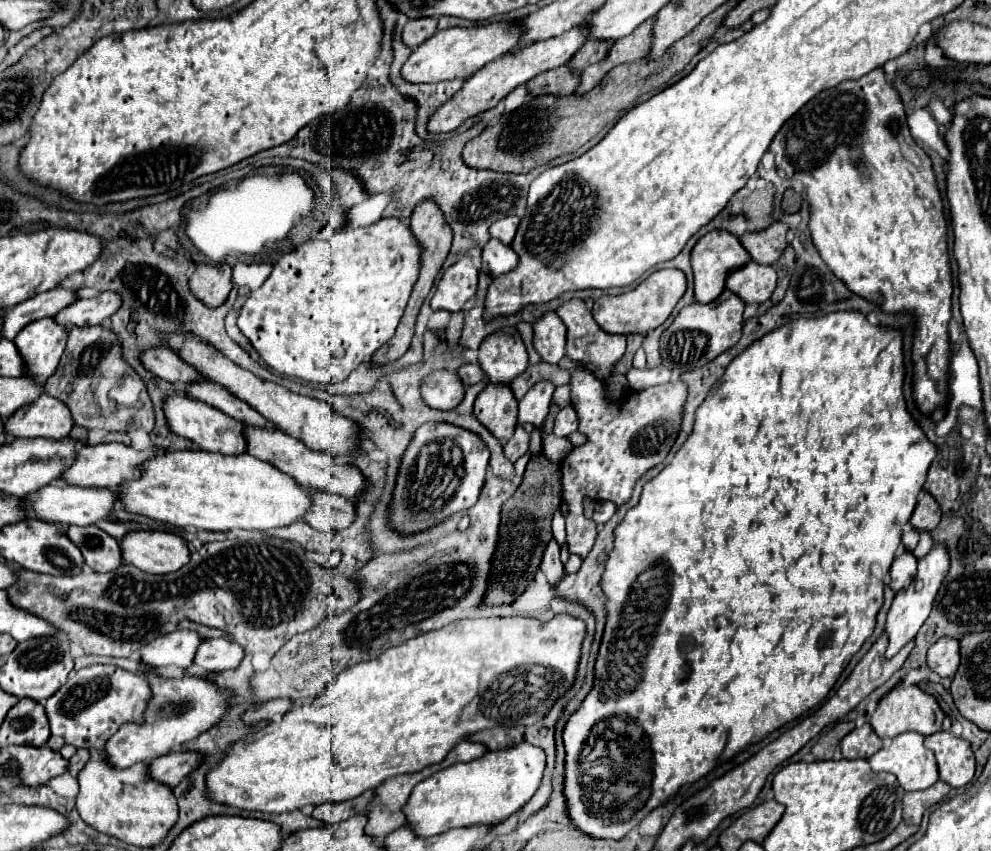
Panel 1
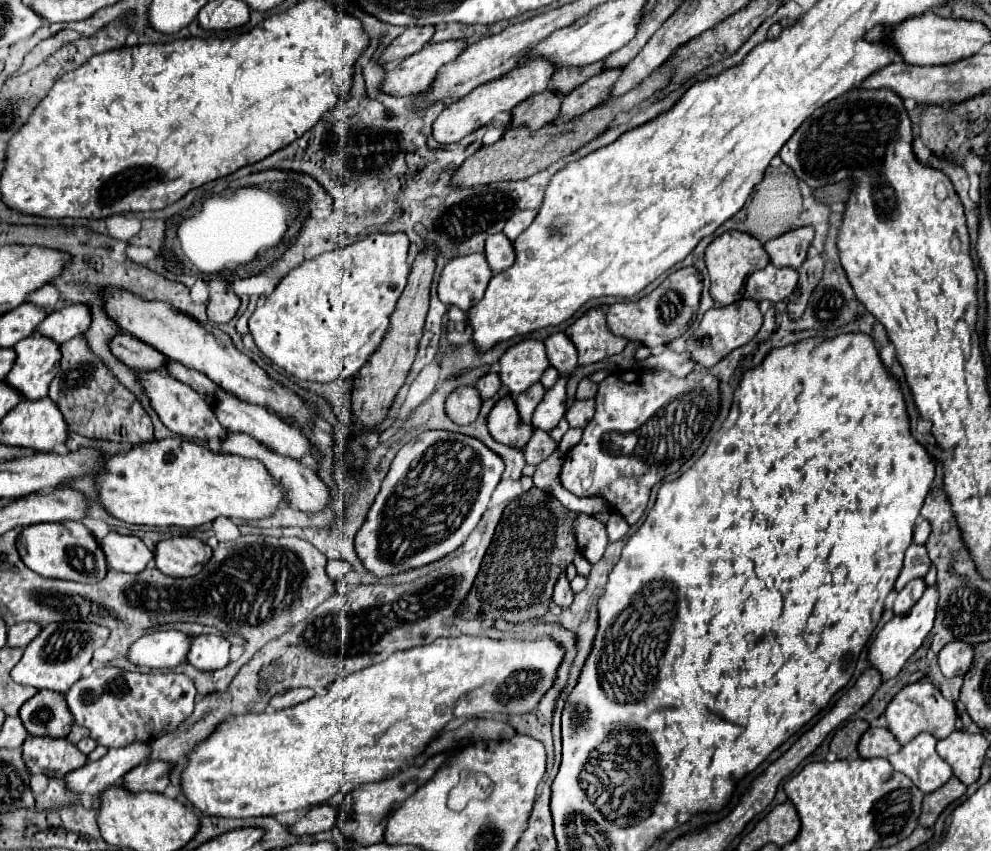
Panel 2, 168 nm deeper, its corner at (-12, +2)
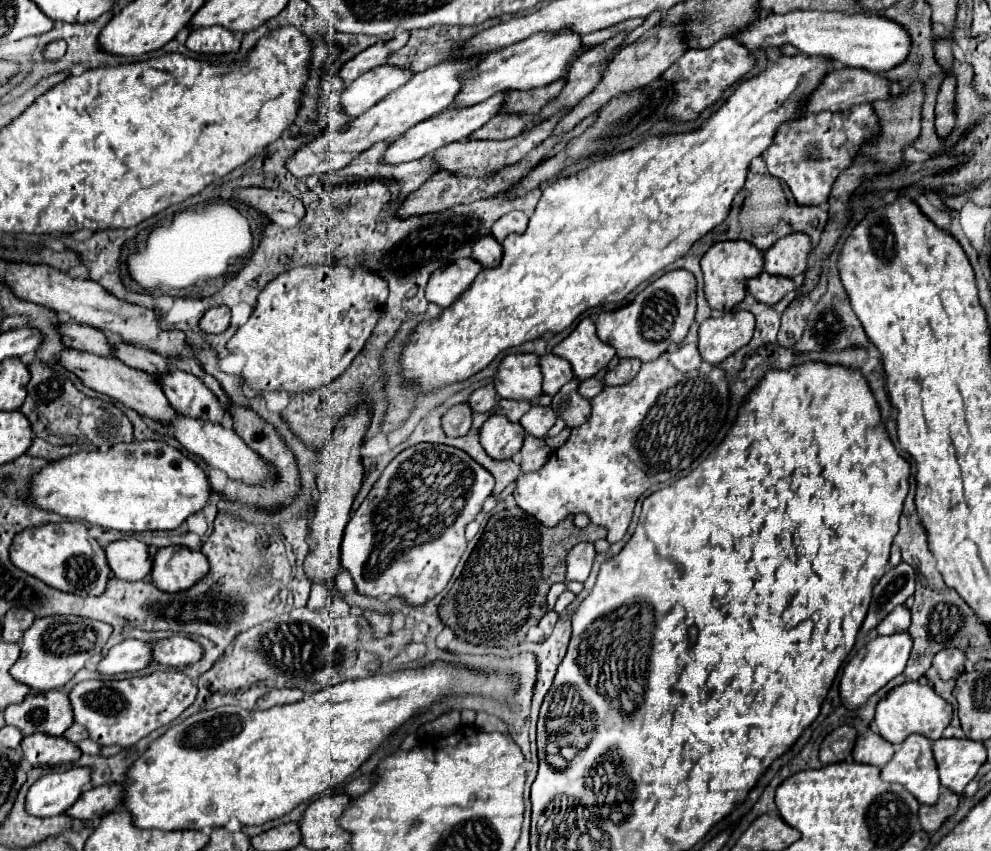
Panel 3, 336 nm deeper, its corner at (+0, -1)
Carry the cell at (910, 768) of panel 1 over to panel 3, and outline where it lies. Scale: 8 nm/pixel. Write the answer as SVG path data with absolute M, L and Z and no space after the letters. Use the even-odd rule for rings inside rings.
M908 736L880 776L886 782L902 784L920 804L934 804L940 796L942 786L932 756L932 742L926 736Z

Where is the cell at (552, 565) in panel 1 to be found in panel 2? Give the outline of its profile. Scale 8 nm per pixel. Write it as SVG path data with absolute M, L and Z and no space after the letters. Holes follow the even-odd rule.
M562 573L562 575L560 575L560 581L558 581L556 587L554 587L554 603L556 603L558 607L562 607L562 609L568 609L570 603L572 603L572 599L574 599L574 595L572 595L570 583L568 583L566 575Z

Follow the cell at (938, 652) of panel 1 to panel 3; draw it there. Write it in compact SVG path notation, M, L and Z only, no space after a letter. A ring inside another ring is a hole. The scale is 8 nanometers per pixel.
M946 648L934 656L932 666L938 670L938 676L942 680L950 680L962 672L964 662L966 662L964 652L960 652L958 648Z

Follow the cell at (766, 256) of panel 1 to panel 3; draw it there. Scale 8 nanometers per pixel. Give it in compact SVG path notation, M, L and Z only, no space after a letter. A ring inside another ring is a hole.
M792 232L776 240L764 252L764 270L776 276L796 276L806 270L806 256L812 250L810 238L804 232Z

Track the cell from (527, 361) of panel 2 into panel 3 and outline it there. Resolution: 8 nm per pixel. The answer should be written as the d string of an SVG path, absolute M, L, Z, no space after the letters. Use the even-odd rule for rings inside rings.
M508 354L494 376L500 398L536 400L542 394L542 374L536 354Z

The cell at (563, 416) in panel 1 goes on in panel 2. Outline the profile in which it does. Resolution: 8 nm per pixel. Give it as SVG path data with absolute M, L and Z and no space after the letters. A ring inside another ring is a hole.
M576 399L566 411L566 421L570 423L570 427L584 429L590 423L590 419L594 417L594 407L596 407L594 399L584 399L584 401Z

